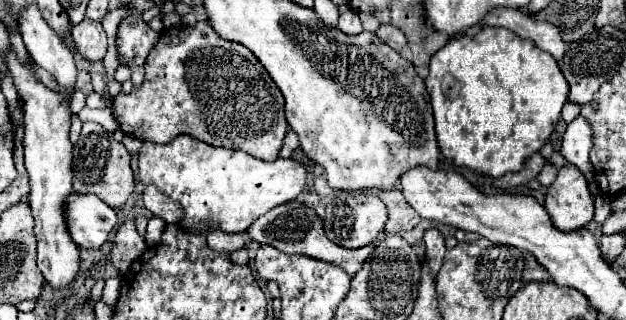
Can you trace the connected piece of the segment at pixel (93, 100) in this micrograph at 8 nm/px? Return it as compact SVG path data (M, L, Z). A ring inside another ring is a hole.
M91 92L87 96L87 106L89 108L103 108L103 106L111 106L111 98L109 96L101 96L97 92Z

